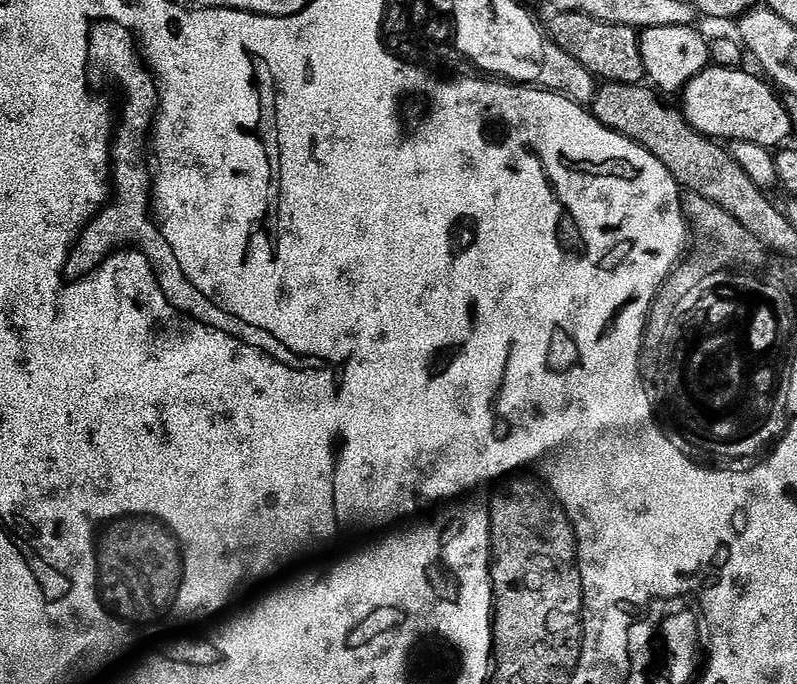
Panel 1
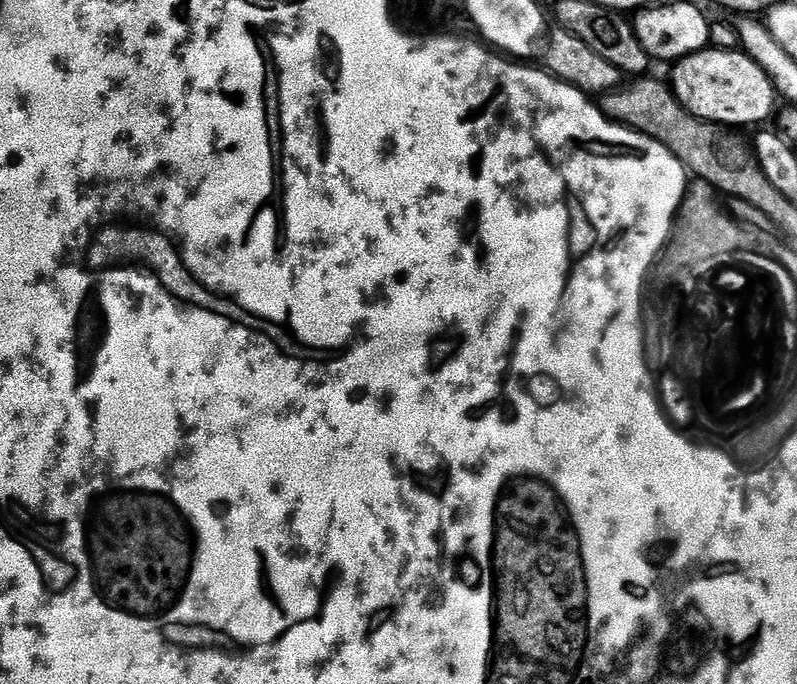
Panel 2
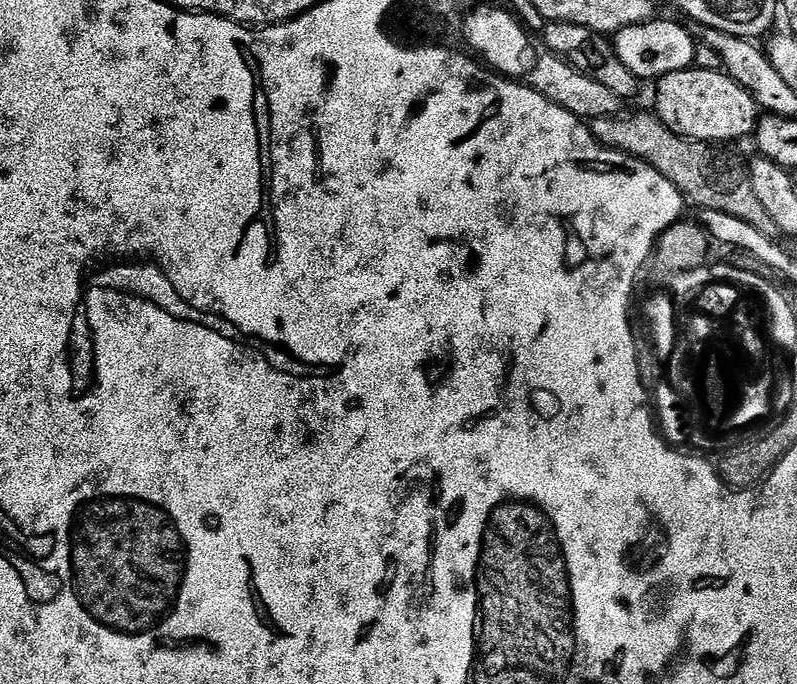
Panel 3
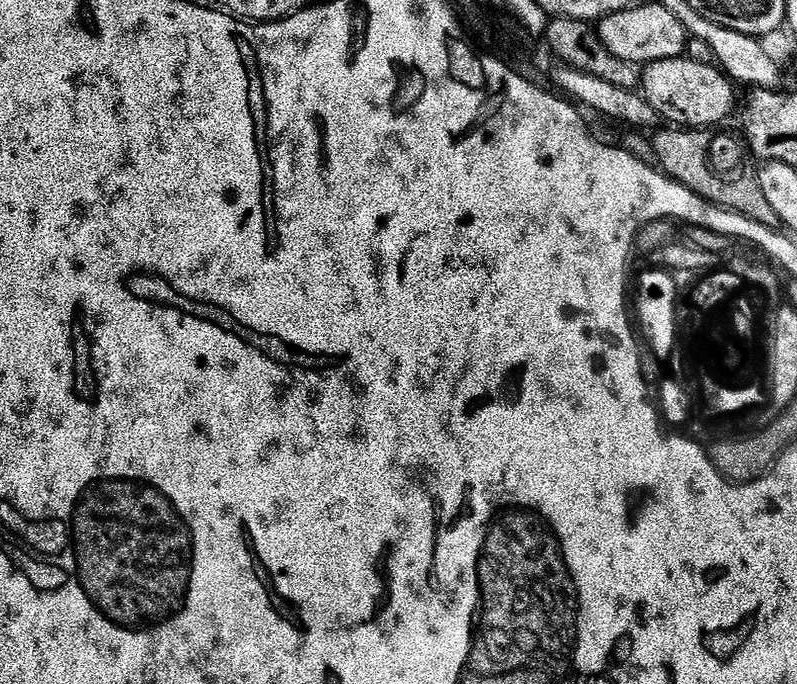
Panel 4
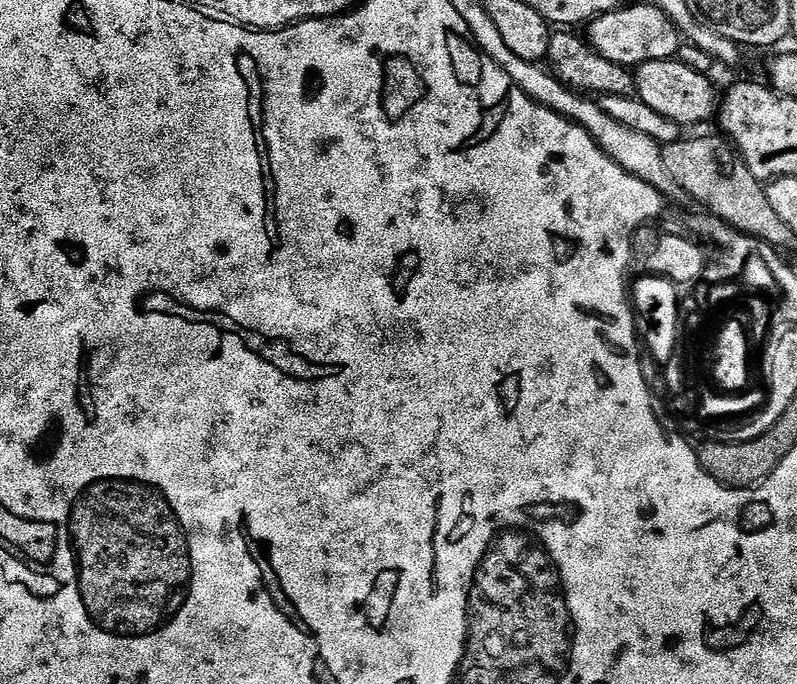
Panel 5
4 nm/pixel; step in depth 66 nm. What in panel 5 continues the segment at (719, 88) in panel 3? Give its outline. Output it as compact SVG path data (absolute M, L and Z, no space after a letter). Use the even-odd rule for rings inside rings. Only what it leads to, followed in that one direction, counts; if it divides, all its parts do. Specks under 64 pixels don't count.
M677 58L668 60L648 60L639 65L634 72L636 78L635 95L650 110L658 110L666 118L670 118L675 124L687 126L687 124L700 124L708 119L718 108L718 92L708 81L705 73L691 69Z

